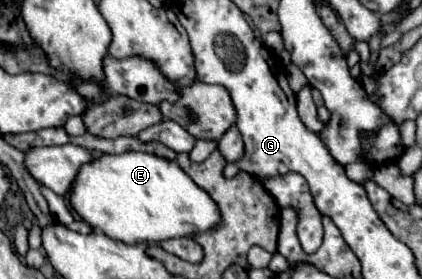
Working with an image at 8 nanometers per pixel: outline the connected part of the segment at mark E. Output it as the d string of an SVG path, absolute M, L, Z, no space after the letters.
M138 151L120 155L100 153L92 157L92 161L80 165L68 191L68 201L92 229L124 243L190 237L212 229L220 221L216 203L176 165L176 161Z

